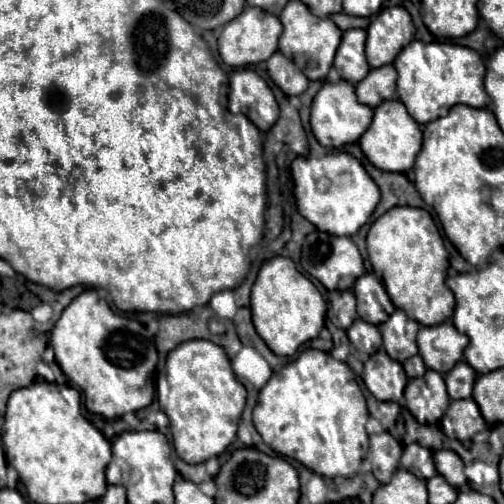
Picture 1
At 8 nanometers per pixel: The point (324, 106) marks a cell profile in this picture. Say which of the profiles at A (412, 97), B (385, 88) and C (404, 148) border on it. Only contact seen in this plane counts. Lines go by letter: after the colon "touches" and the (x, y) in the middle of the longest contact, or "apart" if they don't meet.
A: apart
B: touches (359, 100)
C: touches (368, 125)

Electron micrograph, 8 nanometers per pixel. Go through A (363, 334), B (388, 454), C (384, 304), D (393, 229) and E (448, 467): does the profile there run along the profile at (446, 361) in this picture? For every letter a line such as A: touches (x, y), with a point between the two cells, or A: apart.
A: apart
B: apart
C: apart
D: touches (435, 324)
E: apart

